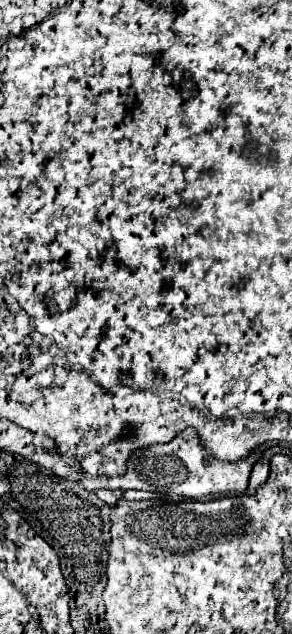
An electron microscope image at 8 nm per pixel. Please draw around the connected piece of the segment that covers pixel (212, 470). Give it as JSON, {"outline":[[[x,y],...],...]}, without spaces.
{"outline":[[[186,428],[168,444],[156,444],[134,452],[128,460],[128,470],[118,478],[118,482],[126,482],[126,490],[150,490],[158,494],[176,494],[186,498],[202,498],[208,494],[228,494],[238,492],[242,494],[248,488],[248,478],[252,466],[262,458],[264,448],[258,454],[244,458],[240,462],[222,462],[212,458],[194,428]]]}

